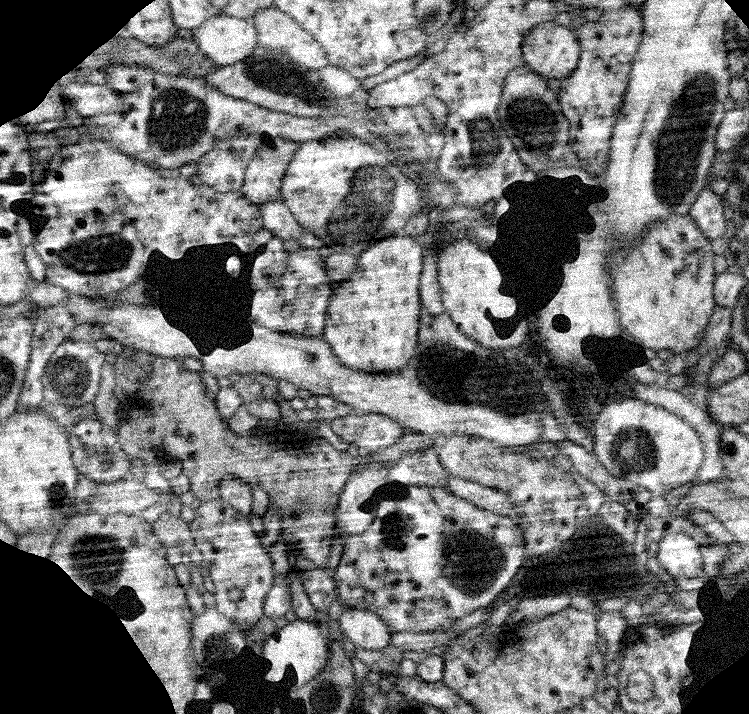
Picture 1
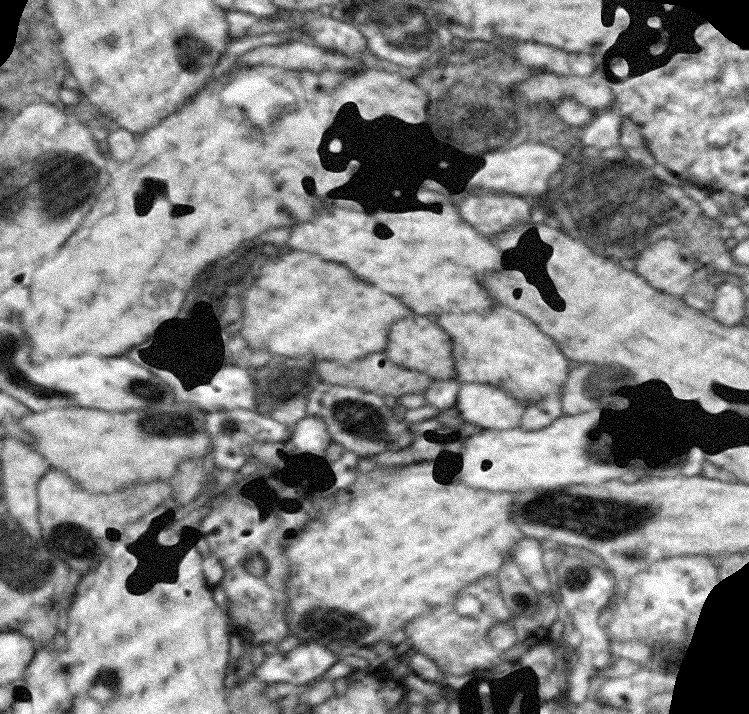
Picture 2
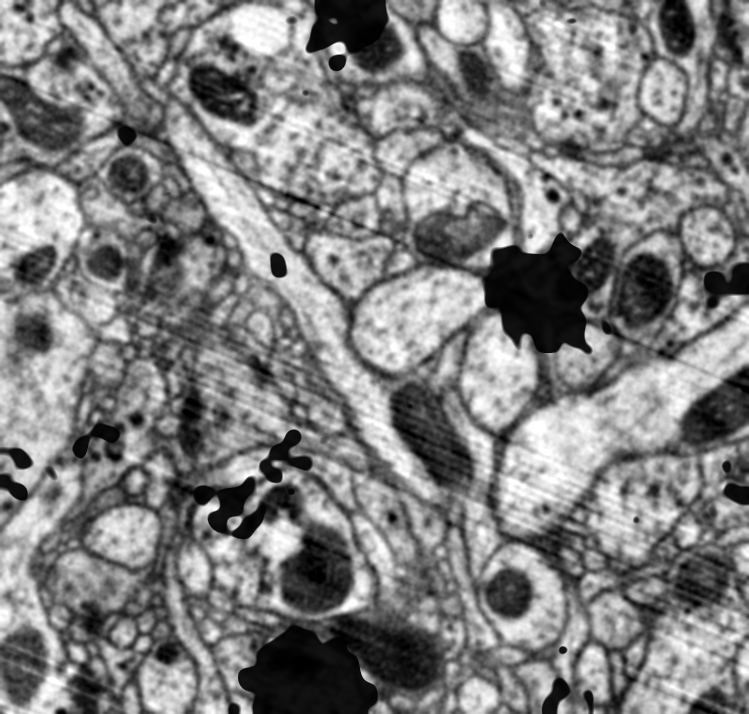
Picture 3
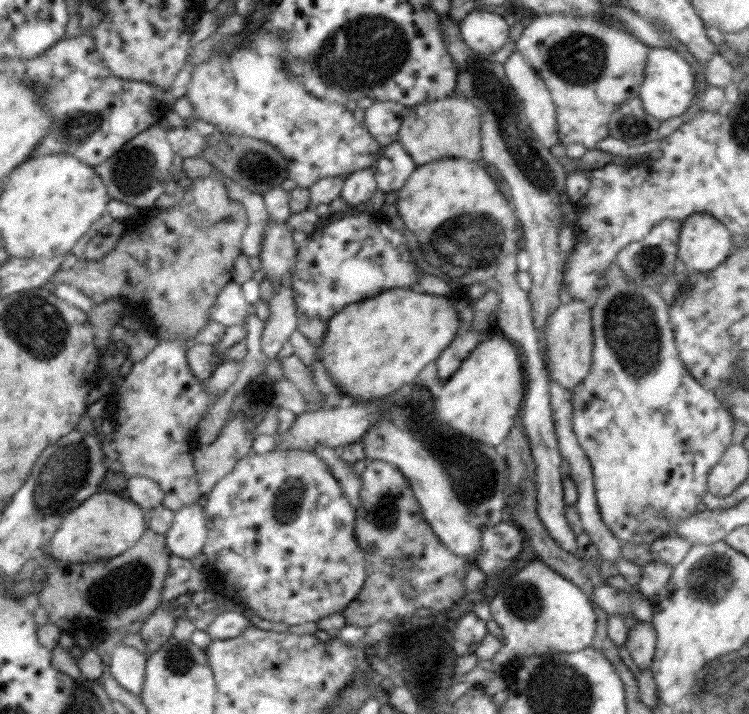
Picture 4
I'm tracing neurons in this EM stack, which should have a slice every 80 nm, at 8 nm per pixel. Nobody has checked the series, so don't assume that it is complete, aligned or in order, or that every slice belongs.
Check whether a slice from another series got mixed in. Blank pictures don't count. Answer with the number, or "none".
2

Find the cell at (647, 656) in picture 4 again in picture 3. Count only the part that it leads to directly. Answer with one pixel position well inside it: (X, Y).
(615, 622)

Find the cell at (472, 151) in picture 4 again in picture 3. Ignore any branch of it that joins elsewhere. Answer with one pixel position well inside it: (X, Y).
(395, 152)

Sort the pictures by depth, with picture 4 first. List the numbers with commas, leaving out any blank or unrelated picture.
4, 1, 3

